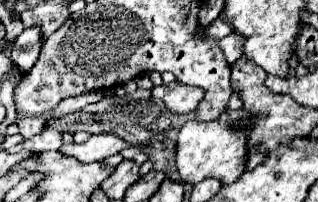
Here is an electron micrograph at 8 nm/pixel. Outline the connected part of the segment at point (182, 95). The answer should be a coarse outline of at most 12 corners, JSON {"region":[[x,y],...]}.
{"region":[[174,81],[154,87],[152,97],[174,113],[192,113],[204,89]]}

